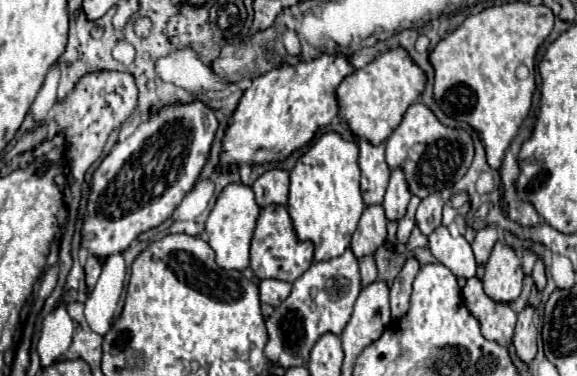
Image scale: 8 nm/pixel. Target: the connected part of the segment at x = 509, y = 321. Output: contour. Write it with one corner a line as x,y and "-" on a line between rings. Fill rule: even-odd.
472,277
462,287
462,299
464,305
468,305
468,311
480,321
480,333
484,333
484,339
496,341
504,347
512,345
514,327
516,327
516,313
508,303
494,303
484,295
482,283

